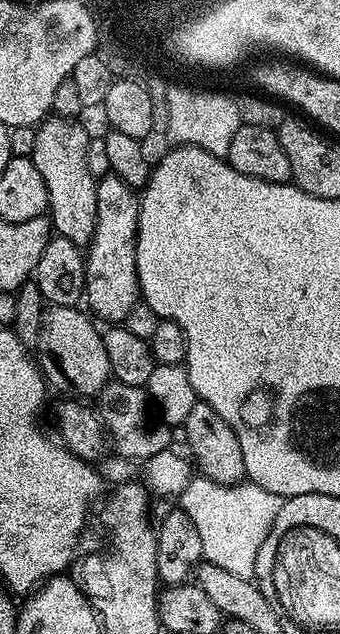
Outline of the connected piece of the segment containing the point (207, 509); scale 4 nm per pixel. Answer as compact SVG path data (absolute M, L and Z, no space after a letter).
M197 474L179 495L179 508L195 522L195 530L199 530L203 542L203 557L208 563L244 580L253 580L255 554L259 554L259 546L263 546L275 526L275 514L279 514L282 499L252 482L225 487Z

